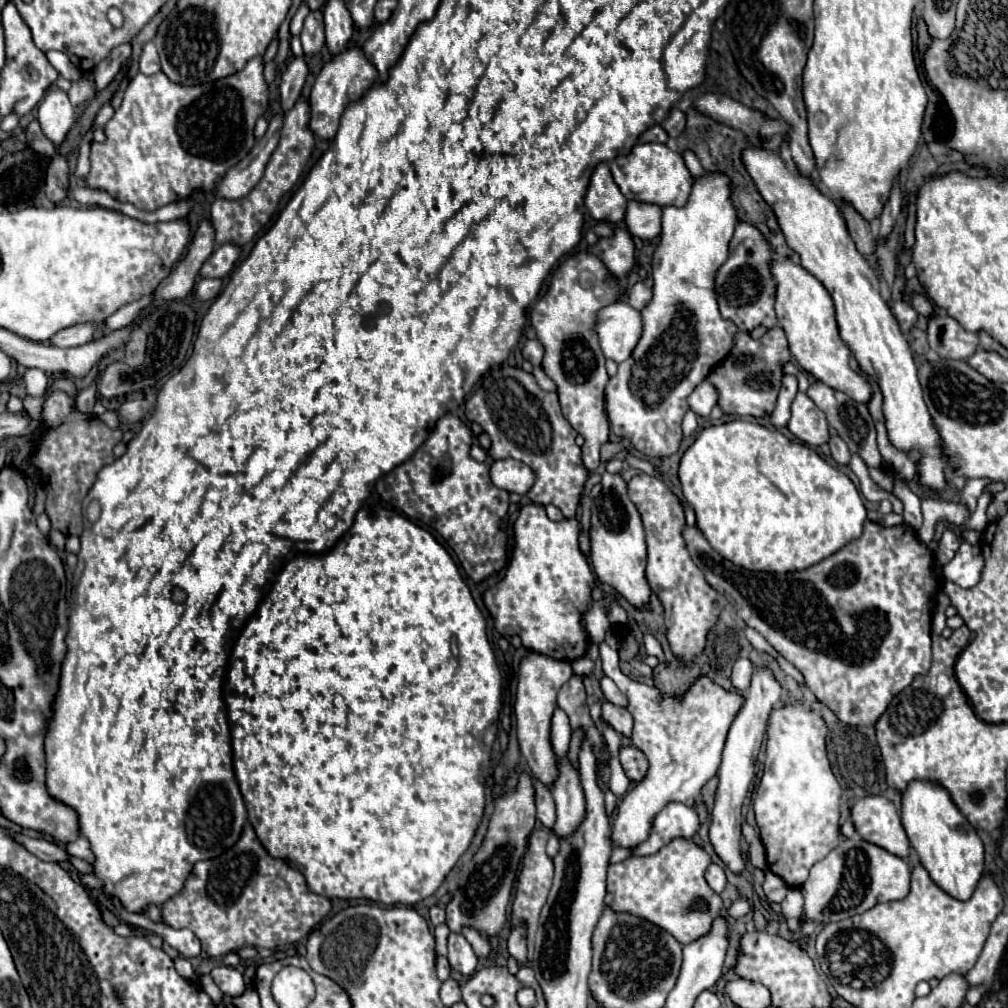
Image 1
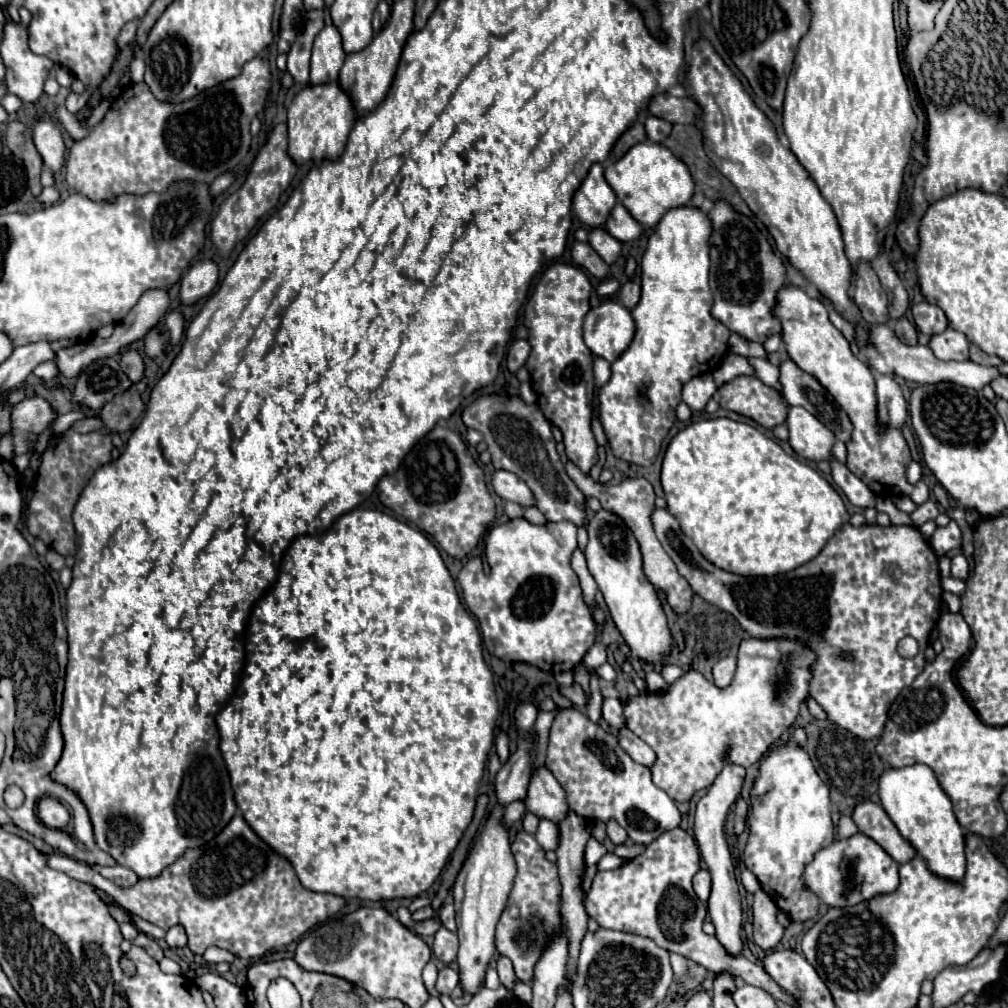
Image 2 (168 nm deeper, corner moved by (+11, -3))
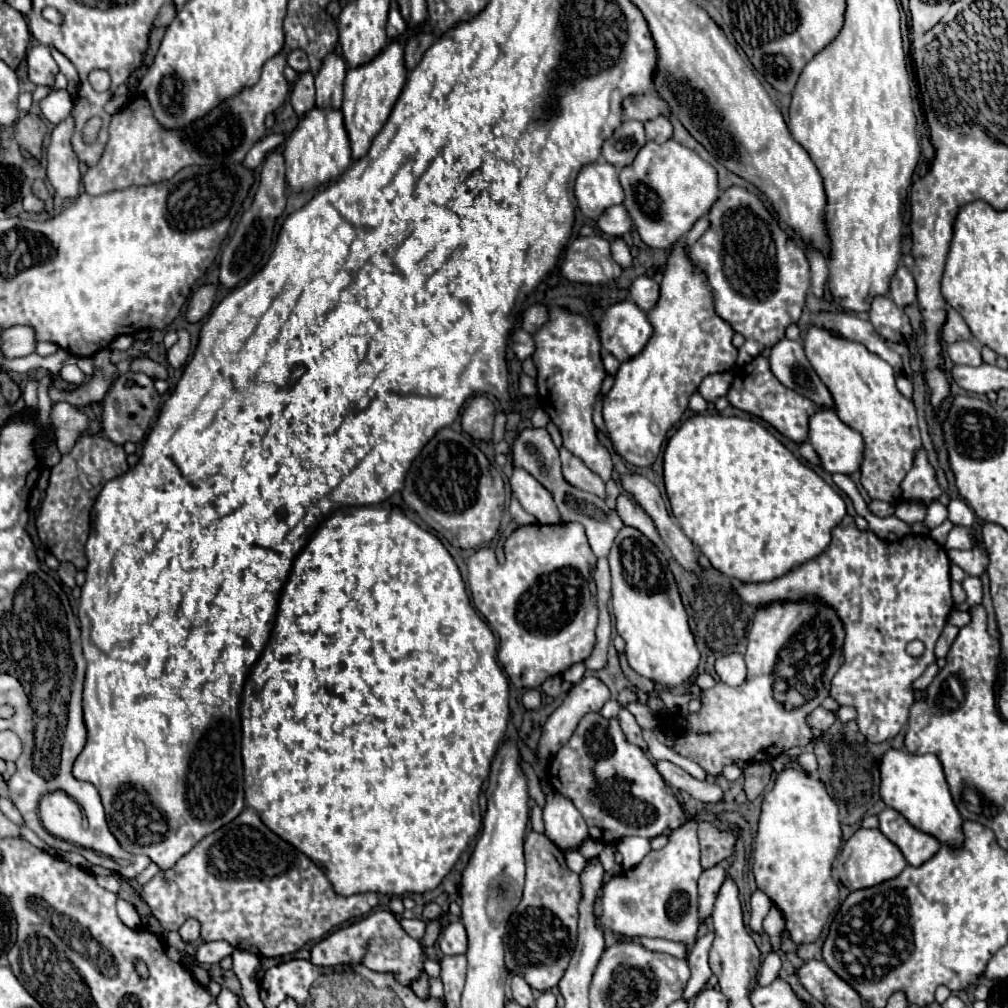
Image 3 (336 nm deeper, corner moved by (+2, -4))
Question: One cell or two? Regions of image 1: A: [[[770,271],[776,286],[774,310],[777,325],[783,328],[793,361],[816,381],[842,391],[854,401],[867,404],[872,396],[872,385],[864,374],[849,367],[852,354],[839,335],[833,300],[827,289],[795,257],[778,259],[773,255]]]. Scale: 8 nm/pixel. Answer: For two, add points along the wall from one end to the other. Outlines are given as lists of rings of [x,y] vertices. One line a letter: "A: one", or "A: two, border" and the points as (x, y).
A: one

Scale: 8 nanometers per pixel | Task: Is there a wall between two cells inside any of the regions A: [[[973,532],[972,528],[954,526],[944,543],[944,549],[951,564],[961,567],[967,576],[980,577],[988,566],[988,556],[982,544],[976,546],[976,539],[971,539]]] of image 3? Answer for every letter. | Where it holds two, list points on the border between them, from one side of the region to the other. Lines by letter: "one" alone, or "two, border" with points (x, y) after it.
A: two, border (974, 545), (967, 549), (946, 550)

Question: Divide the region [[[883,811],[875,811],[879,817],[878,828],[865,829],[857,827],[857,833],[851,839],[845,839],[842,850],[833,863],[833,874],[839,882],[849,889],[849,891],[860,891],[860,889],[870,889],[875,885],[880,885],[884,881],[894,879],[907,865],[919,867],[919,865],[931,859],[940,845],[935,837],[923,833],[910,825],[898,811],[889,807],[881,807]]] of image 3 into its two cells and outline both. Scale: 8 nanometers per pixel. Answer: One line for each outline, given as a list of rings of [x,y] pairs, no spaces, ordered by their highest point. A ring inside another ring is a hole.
[[[889,807],[881,809],[883,810],[881,812],[875,811],[876,816],[879,817],[878,829],[901,850],[908,865],[919,867],[939,851],[942,843],[939,843],[935,837],[915,829],[895,809]]]
[[[857,827],[857,833],[851,839],[845,839],[842,850],[833,863],[833,874],[839,882],[849,891],[860,891],[880,885],[884,881],[894,879],[908,865],[901,850],[892,841],[889,841],[879,829]]]

